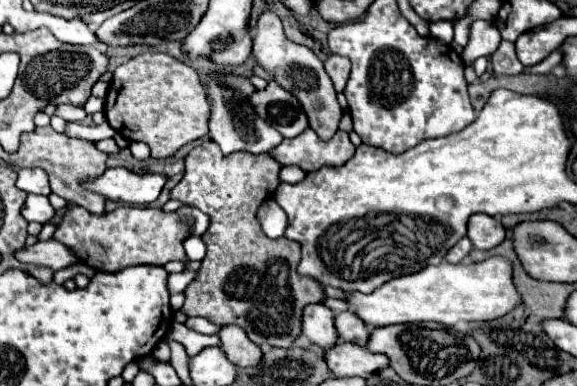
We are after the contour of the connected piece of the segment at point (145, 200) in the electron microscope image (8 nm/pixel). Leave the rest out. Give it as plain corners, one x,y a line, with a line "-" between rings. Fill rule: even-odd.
117,166
117,168
109,168
97,180
83,182
83,186
103,194
107,200
143,206
159,198
165,182
167,182
165,174
159,174
159,172
135,174
123,166

